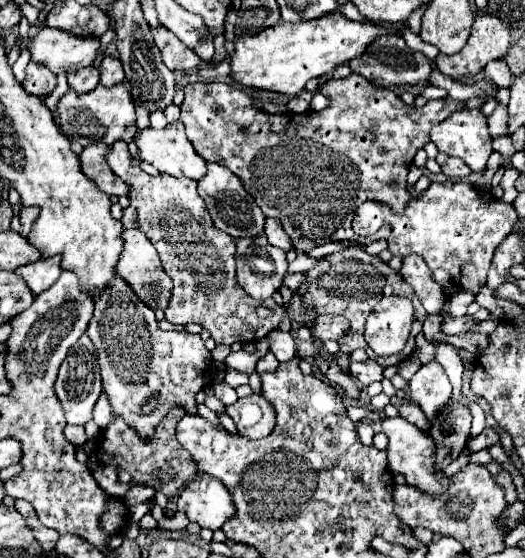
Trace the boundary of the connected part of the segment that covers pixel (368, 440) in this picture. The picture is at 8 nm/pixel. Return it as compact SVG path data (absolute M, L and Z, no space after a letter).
M358 421L358 423L356 423L356 431L358 431L358 435L360 435L360 441L362 441L364 445L372 445L374 431L372 431L372 427L370 427L368 423L364 423L364 421Z

